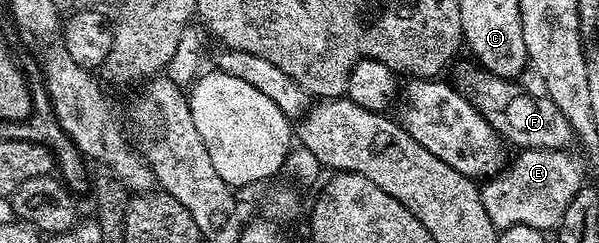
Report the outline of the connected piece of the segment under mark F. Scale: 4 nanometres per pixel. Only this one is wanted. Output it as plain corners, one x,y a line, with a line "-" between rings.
482,67
474,68
460,71
457,88
463,96
470,99
475,110
490,123
493,131
497,131
508,146
517,145
520,150
566,150
571,145
569,143
573,141
573,132
570,121
548,96
530,97
527,93
519,93
518,87
508,78
488,73

